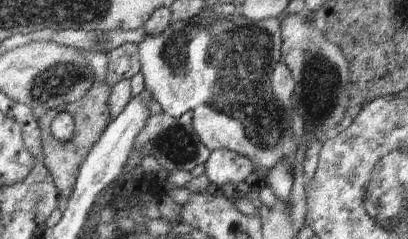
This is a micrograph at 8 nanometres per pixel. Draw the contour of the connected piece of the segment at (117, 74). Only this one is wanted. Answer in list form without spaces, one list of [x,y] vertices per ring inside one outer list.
[[[124,43],[109,54],[106,54],[107,75],[104,80],[107,85],[112,87],[118,81],[122,81],[122,79],[130,80],[140,72],[138,55],[139,49],[134,43]]]

